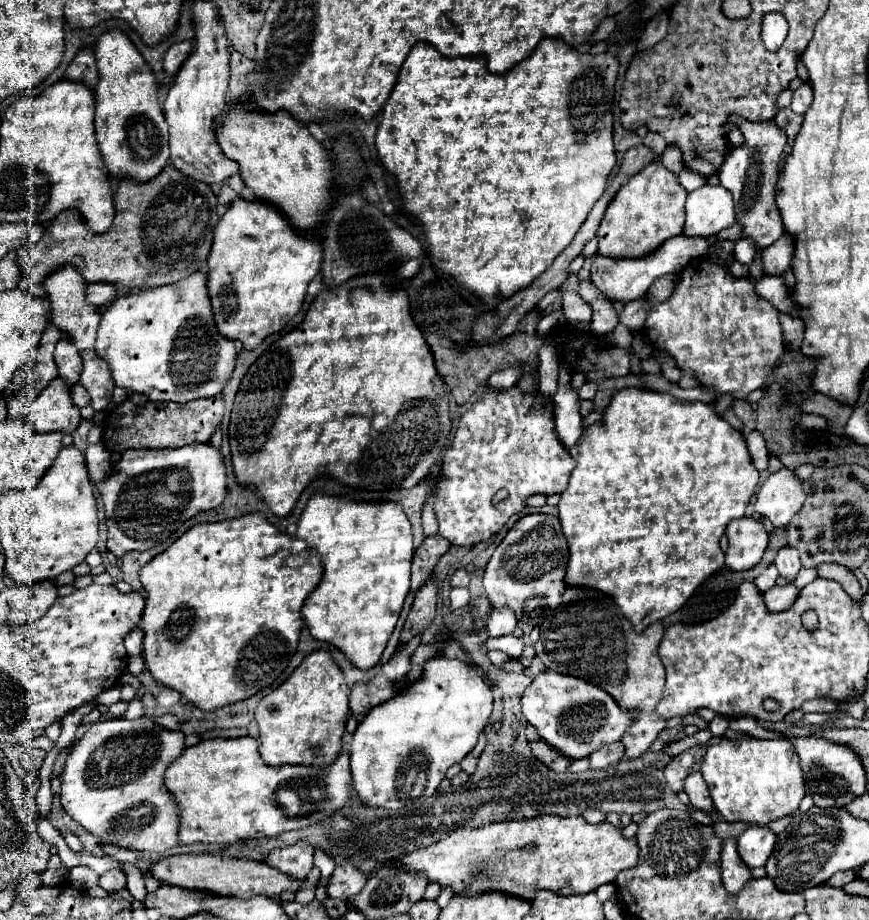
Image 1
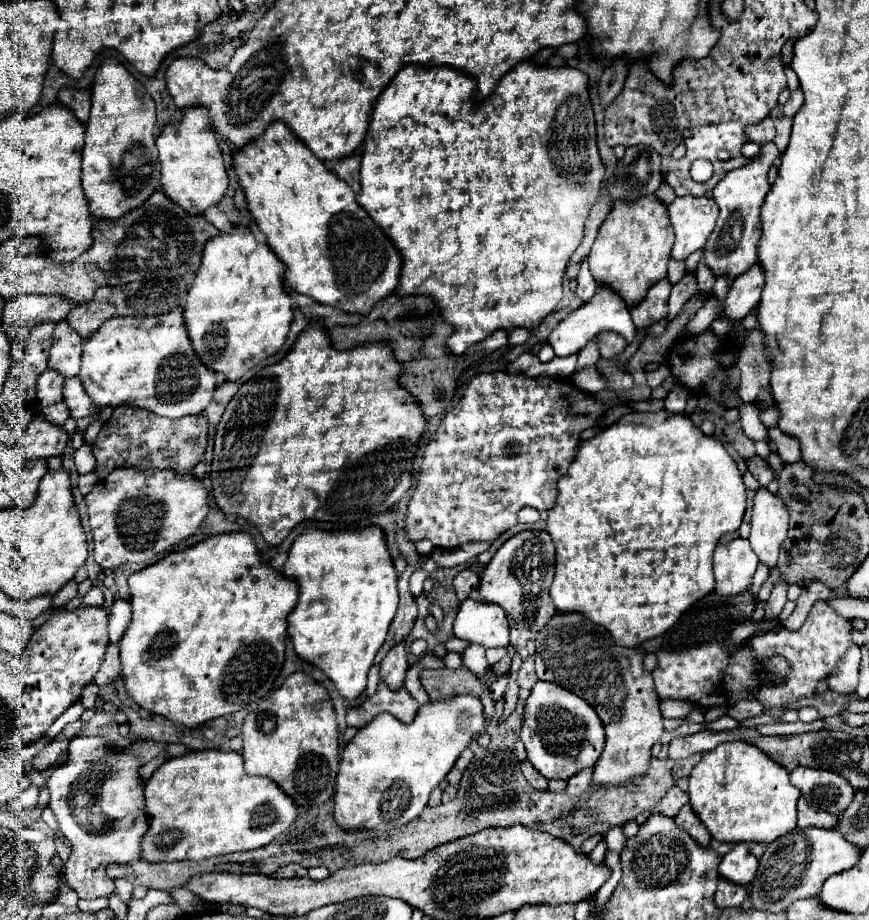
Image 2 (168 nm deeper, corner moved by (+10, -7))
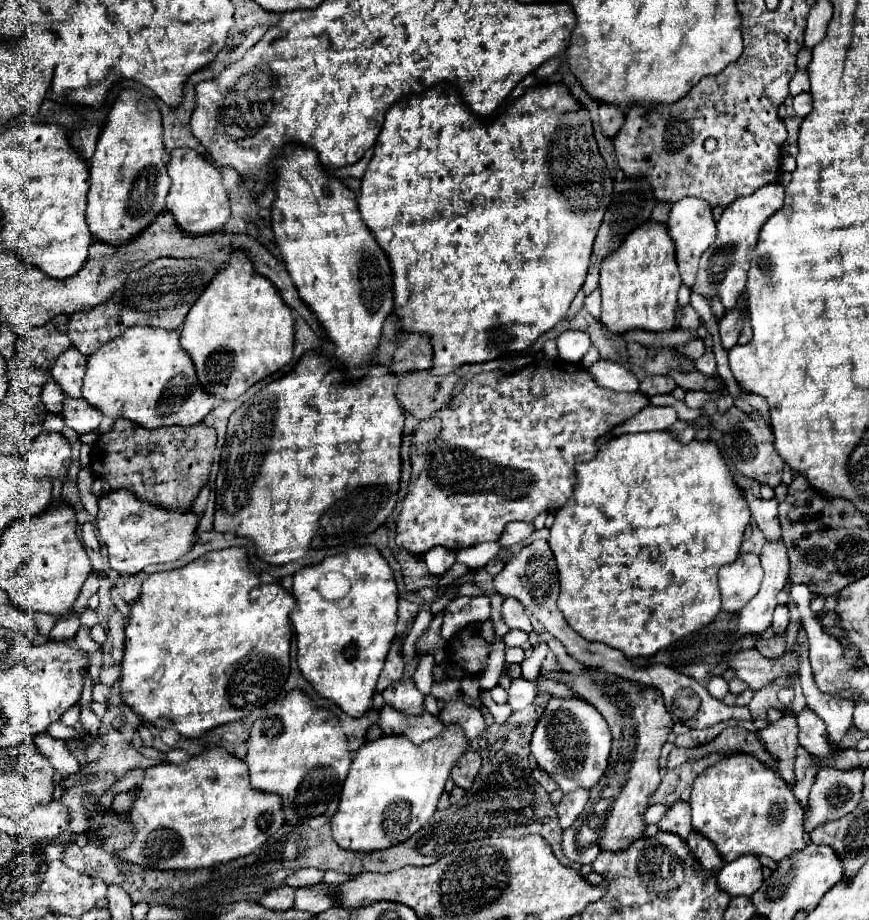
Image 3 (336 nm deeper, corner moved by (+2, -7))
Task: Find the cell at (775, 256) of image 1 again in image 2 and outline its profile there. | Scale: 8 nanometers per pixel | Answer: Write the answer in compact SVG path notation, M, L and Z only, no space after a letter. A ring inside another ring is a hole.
M754 263L742 277L736 277L730 293L724 301L724 315L730 319L744 319L750 309L756 307L764 289L764 271L760 263Z

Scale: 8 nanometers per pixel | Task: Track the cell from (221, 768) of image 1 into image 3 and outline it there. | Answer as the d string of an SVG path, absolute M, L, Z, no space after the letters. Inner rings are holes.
M226 749L204 751L182 765L158 763L148 767L142 785L136 789L136 799L130 807L128 819L134 825L136 835L128 847L116 853L116 857L126 863L166 871L202 867L208 869L218 863L228 863L232 859L250 855L284 825L280 801L266 793L252 793L252 789L248 789L246 763L230 755Z

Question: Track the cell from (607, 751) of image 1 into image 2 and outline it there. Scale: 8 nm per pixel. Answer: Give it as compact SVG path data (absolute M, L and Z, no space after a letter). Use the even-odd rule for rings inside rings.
M588 767L588 769L582 769L580 773L576 773L576 777L570 777L566 791L568 791L570 795L574 795L574 797L584 795L584 793L588 791L588 787L590 787L592 773L594 773L594 767Z

